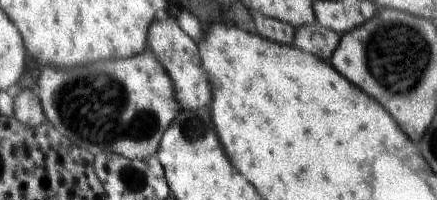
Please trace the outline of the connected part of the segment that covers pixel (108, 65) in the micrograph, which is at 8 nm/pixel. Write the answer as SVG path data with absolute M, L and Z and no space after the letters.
M150 48L132 58L94 61L70 71L41 67L37 95L45 121L94 157L109 152L130 160L154 156L162 135L182 110L170 75Z

